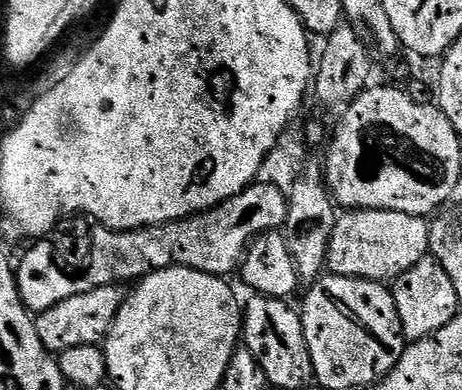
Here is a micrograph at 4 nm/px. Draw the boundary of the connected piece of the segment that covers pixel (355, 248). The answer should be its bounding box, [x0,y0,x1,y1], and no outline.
[326,209,430,281]

